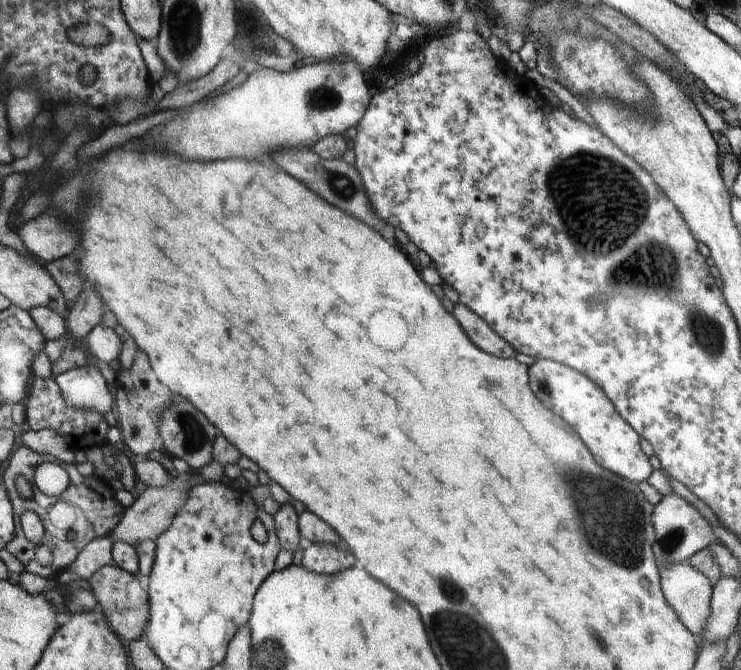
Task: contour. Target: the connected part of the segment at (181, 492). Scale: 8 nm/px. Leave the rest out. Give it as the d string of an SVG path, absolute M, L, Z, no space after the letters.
M186 476L171 477L164 486L160 488L148 487L135 500L131 507L127 508L122 522L113 530L114 541L122 540L136 546L140 540L155 541L160 534L168 530L176 512L184 506L188 500L188 492L194 488L195 483Z

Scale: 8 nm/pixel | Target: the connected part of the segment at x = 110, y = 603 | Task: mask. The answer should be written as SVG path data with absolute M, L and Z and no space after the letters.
M114 564L104 566L89 581L111 627L126 640L134 641L143 638L144 626L148 622L151 608L151 597L147 589L140 584L139 575L132 574L120 568L120 565Z

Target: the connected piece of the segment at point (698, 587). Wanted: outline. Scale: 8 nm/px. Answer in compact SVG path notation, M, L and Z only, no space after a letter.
M689 560L680 564L668 564L659 568L660 584L663 595L667 598L668 604L675 609L676 616L680 618L684 626L692 632L696 638L702 638L704 628L708 624L708 616L711 612L711 596L714 594L714 586L708 580L708 576L699 569L692 568Z

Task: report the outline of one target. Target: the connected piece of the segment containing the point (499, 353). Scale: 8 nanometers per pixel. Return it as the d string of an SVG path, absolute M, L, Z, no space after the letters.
M460 302L453 307L452 316L460 321L467 335L476 346L483 349L484 352L500 358L516 358L518 350L512 348L512 345L508 344L491 325L488 325L483 317L478 316L475 312L472 312L471 308L466 308Z

